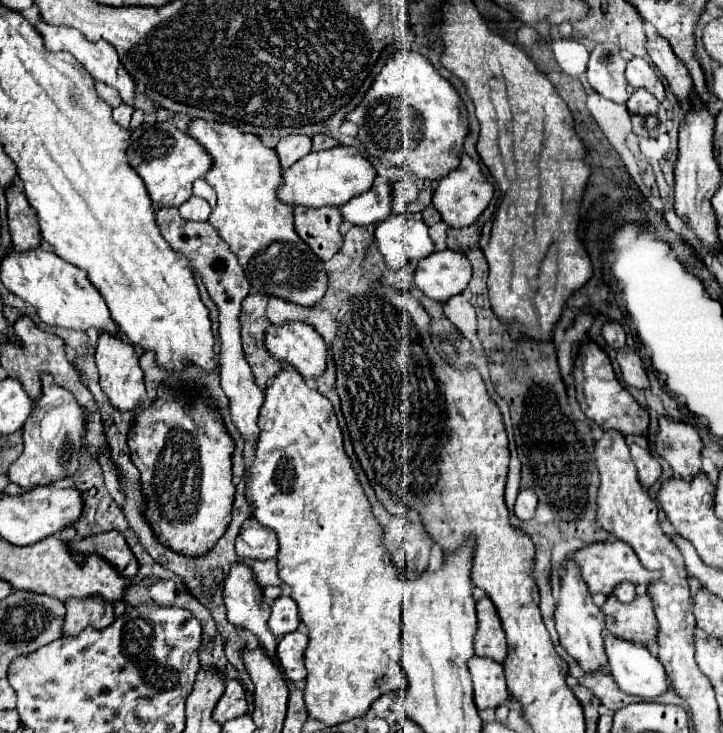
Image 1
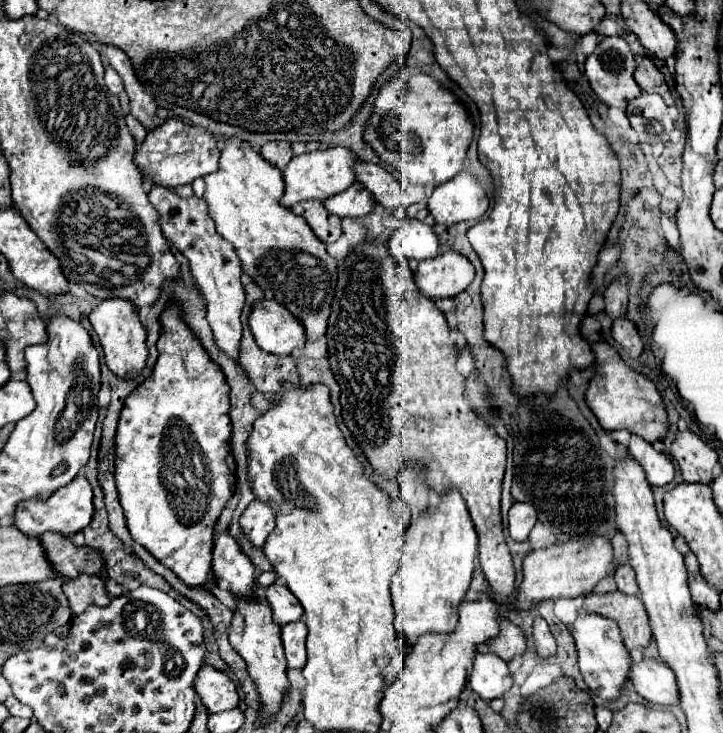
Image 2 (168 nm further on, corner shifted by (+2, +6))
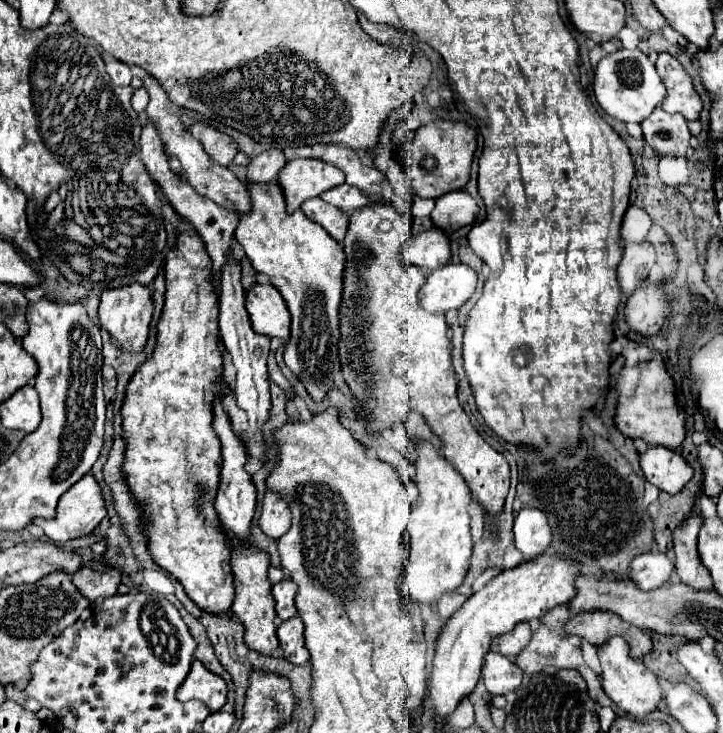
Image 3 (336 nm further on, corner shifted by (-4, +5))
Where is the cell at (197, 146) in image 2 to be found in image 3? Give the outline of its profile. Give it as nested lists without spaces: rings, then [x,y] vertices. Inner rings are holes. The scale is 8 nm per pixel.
[[[204,123],[192,125],[192,135],[206,147],[206,153],[210,155],[210,159],[220,165],[230,165],[234,155],[238,153],[238,145],[232,141],[232,137]]]

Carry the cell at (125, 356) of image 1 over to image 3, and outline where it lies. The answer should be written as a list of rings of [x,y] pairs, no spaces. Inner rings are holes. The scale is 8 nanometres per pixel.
[[[134,283],[134,285],[124,285],[122,289],[102,291],[98,315],[100,315],[102,327],[108,329],[108,333],[114,337],[114,341],[120,349],[138,353],[138,351],[142,351],[142,347],[148,341],[148,323],[152,319],[152,309],[154,309],[154,305],[152,305],[150,289],[146,285]]]

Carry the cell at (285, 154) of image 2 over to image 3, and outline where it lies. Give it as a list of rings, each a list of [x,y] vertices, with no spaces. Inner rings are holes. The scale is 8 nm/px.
[[[270,149],[270,151],[250,159],[246,177],[250,183],[274,183],[278,177],[278,171],[284,165],[286,165],[286,159],[284,159],[282,151]]]

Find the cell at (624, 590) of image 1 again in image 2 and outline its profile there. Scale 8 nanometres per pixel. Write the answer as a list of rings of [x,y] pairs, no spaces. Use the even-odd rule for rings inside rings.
[[[622,564],[616,574],[616,586],[620,592],[628,594],[628,596],[636,596],[638,594],[638,584],[636,584],[636,576],[634,576],[634,570],[630,564]]]

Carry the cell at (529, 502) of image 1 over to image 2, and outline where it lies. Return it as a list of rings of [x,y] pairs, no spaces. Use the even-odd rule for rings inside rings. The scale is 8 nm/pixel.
[[[514,502],[510,508],[510,516],[508,516],[508,530],[510,536],[518,542],[526,540],[532,526],[536,524],[536,510],[532,508],[530,502]]]

